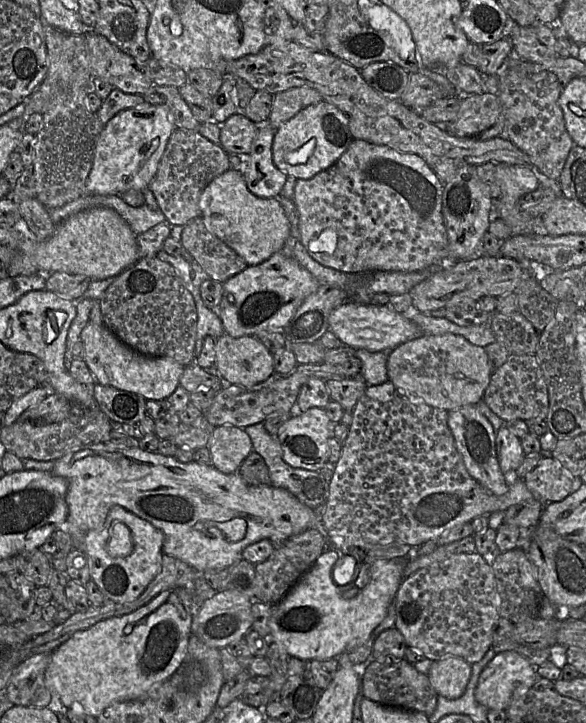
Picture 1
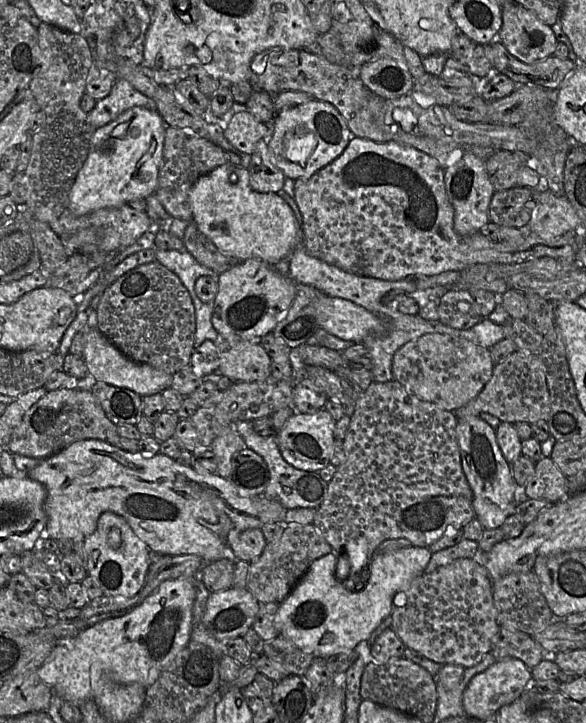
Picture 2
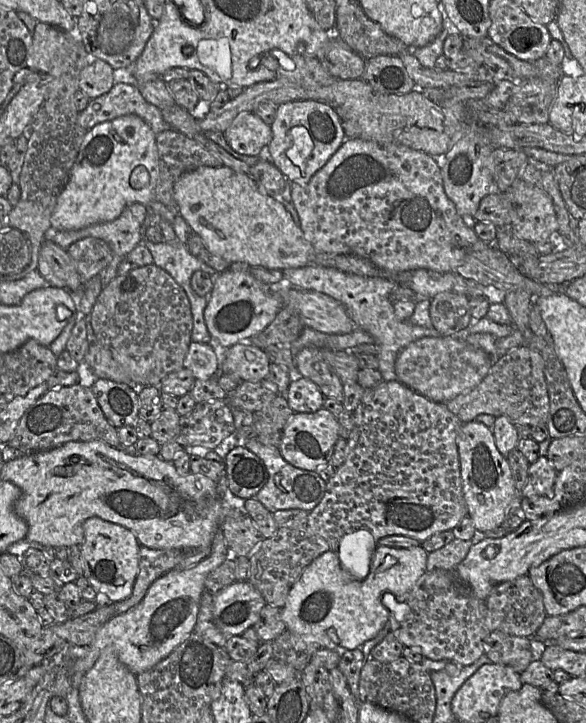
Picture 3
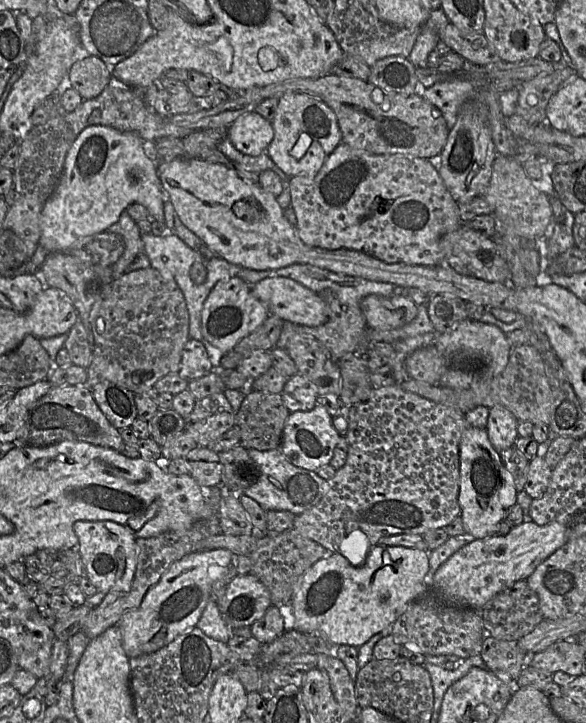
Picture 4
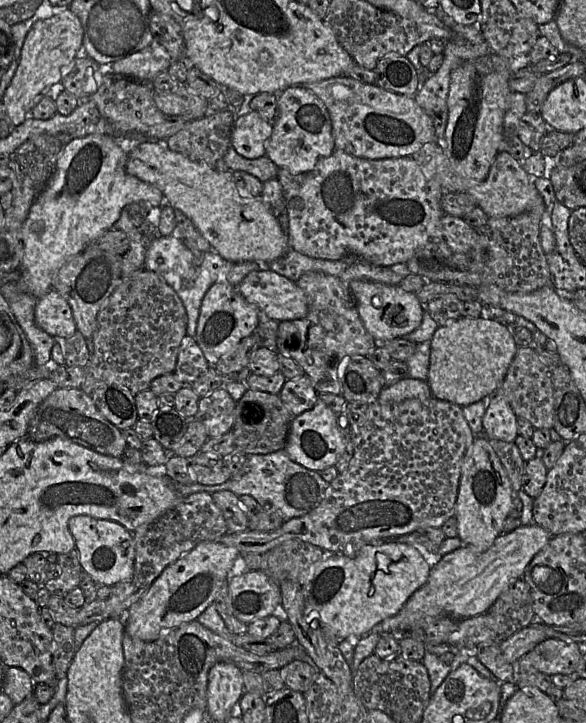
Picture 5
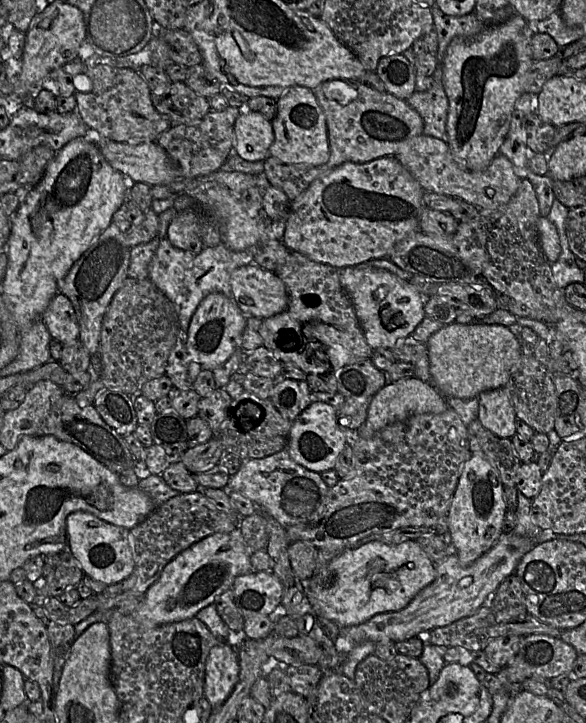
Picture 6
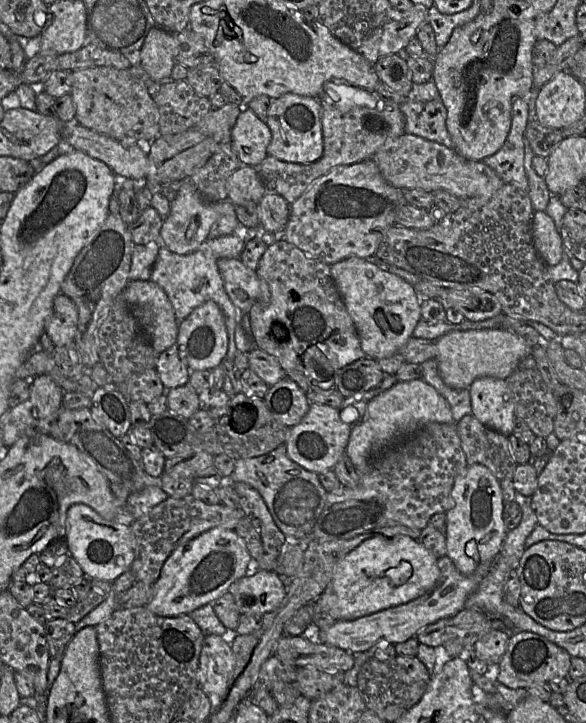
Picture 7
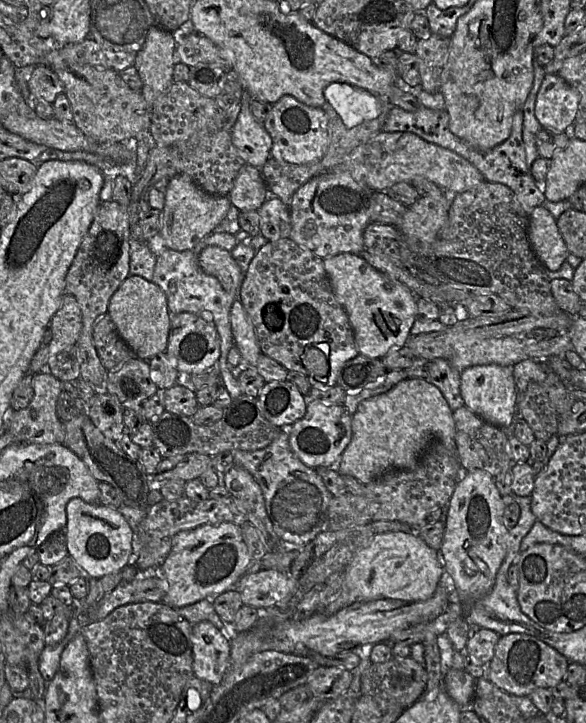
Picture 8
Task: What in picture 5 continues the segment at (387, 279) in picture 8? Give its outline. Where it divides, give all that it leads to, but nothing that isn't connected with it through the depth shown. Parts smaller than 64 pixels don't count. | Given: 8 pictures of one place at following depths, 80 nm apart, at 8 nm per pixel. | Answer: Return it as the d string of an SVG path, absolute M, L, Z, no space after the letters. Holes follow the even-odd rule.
M353 280L349 283L349 289L366 330L378 344L406 336L422 322L425 306L415 293L407 292L398 285Z

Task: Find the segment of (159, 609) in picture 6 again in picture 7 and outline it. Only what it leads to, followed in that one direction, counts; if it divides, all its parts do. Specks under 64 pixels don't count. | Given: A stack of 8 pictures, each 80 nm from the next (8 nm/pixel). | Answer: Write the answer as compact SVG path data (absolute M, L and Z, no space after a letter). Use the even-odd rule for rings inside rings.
M212 528L180 545L169 555L154 583L154 596L146 607L162 617L190 614L233 590L236 582L253 570L253 565L244 539L235 530Z

